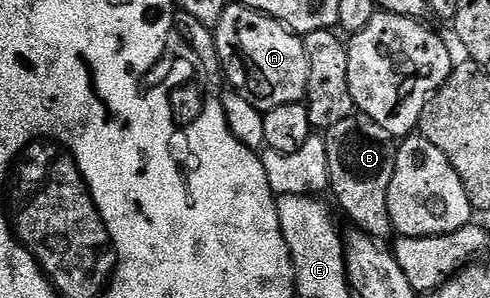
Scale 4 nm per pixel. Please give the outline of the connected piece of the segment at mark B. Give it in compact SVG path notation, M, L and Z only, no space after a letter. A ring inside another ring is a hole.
M353 114L337 122L337 126L326 129L325 141L328 150L328 178L330 191L335 191L339 199L339 208L352 220L354 227L360 232L374 236L376 240L386 241L387 235L392 235L391 219L389 218L389 202L387 191L389 182L393 182L393 166L395 165L396 137L389 134L389 130L381 130L373 118L362 114Z

